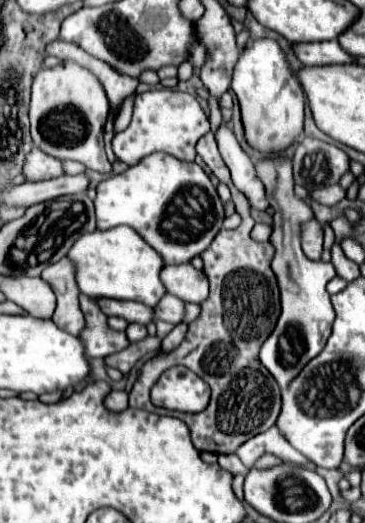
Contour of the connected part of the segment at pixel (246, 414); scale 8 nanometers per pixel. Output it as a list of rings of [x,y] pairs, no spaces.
[[[211,132],[197,142],[197,154],[211,168],[211,172],[229,186],[235,212],[243,220],[235,230],[217,232],[211,246],[201,254],[205,264],[203,272],[211,284],[211,298],[201,304],[199,318],[189,324],[187,338],[177,350],[159,354],[145,362],[133,390],[129,392],[129,406],[169,416],[169,410],[155,408],[151,404],[149,392],[165,370],[173,366],[185,366],[209,384],[211,402],[201,414],[177,412],[175,416],[187,422],[193,446],[199,452],[205,450],[213,454],[233,454],[243,442],[269,430],[277,422],[281,410],[279,386],[259,362],[259,348],[269,338],[279,318],[279,288],[269,266],[273,258],[273,246],[269,242],[255,242],[249,236],[255,225],[254,219],[249,216],[249,202],[245,202],[245,196],[233,186]]]

